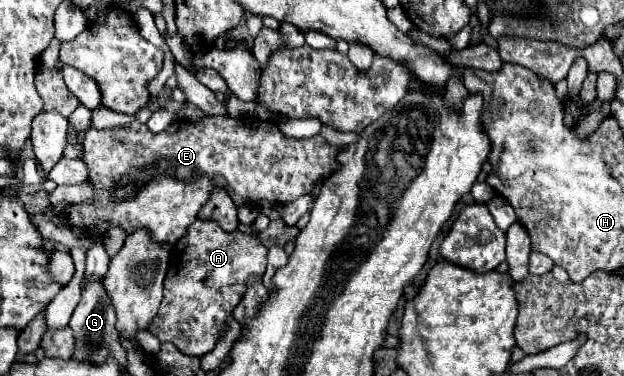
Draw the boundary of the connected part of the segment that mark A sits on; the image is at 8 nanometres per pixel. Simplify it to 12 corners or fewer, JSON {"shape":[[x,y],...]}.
{"shape":[[195,220],[149,332],[211,352],[263,276],[257,234]]}

